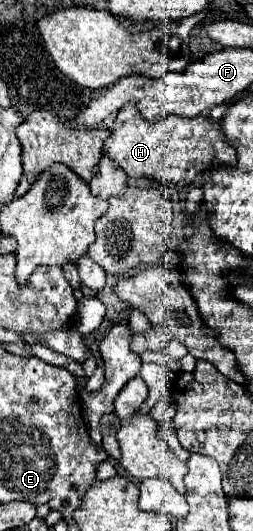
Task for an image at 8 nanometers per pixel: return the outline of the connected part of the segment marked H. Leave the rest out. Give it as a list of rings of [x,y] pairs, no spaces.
[[[132,104],[124,106],[118,112],[112,126],[112,134],[108,142],[104,142],[102,152],[114,158],[126,174],[134,178],[156,178],[168,186],[174,186],[180,180],[190,184],[196,172],[208,170],[214,164],[236,166],[236,150],[232,150],[232,146],[224,142],[220,122],[212,120],[210,116],[178,118],[174,114],[156,122],[148,122],[146,118],[140,118],[140,110],[136,110],[136,106]]]

